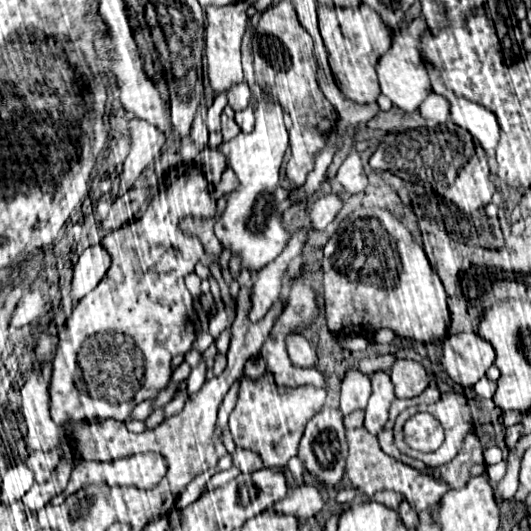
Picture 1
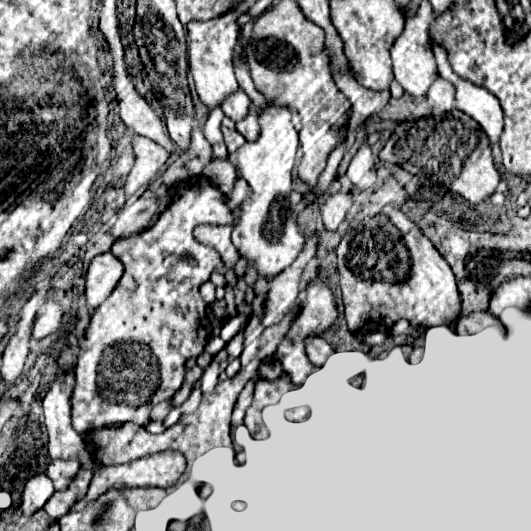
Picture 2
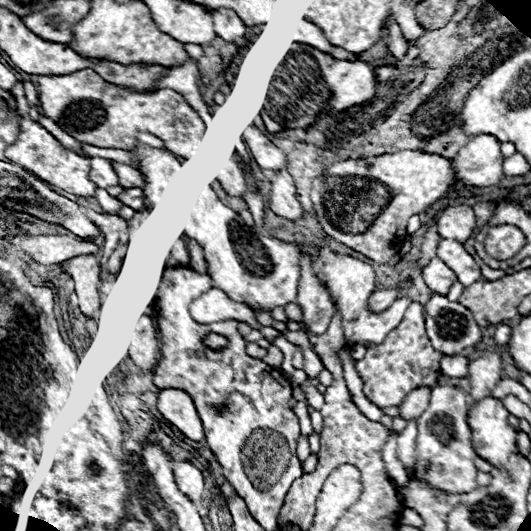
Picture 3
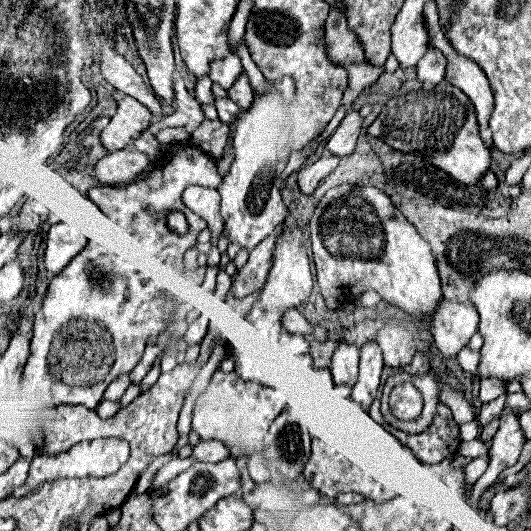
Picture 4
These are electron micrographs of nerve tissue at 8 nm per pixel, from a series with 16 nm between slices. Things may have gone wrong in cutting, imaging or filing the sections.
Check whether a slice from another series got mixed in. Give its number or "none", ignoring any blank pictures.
none

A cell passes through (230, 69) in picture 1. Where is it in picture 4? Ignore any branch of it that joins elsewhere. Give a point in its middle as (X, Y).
(205, 9)

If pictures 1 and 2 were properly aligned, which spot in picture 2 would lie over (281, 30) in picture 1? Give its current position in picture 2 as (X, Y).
(283, 30)

